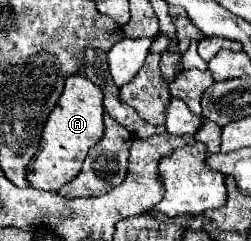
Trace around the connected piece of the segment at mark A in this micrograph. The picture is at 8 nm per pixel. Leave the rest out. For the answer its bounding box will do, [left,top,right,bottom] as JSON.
[26,75,104,191]

